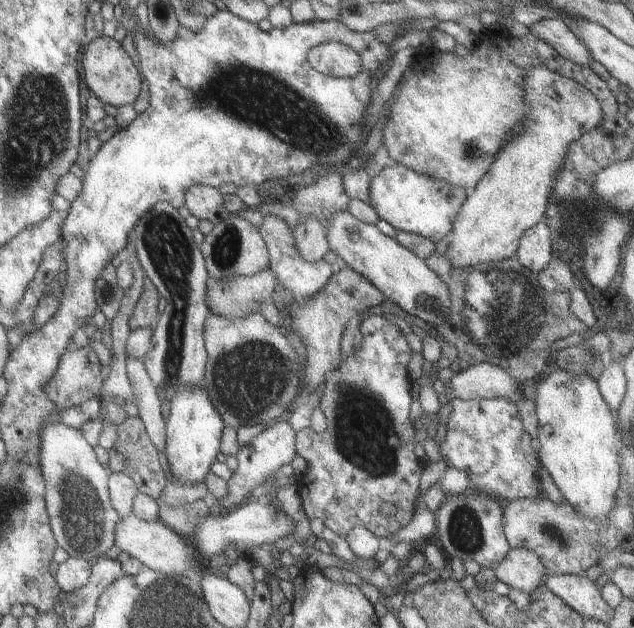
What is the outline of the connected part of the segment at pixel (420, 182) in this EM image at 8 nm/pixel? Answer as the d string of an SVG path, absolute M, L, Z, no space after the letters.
M390 162L370 181L368 202L380 219L389 225L409 233L419 233L437 243L451 231L454 219L468 194L465 188L420 174L403 164Z

